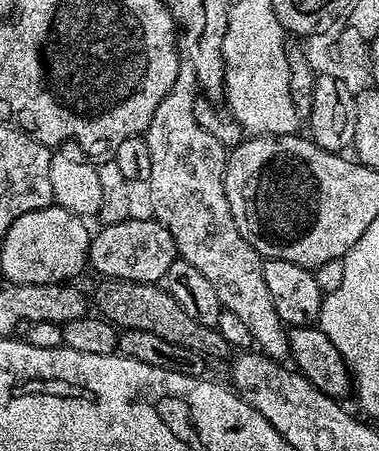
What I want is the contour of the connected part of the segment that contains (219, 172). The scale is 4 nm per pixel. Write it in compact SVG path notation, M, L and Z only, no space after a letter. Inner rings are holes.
M183 64L175 76L175 84L163 100L159 100L159 108L155 108L155 116L151 116L151 124L143 135L147 148L151 152L151 176L147 183L149 202L153 205L152 217L163 223L167 232L177 245L180 261L195 264L207 280L215 287L222 307L229 310L249 329L251 337L257 341L256 349L268 358L285 360L289 358L289 335L287 327L281 321L279 312L275 312L275 304L271 304L271 292L265 279L265 262L243 236L239 236L239 228L231 216L231 208L225 195L225 163L227 161L227 146L216 134L207 132L195 120L193 102L199 96L197 77L188 64Z

